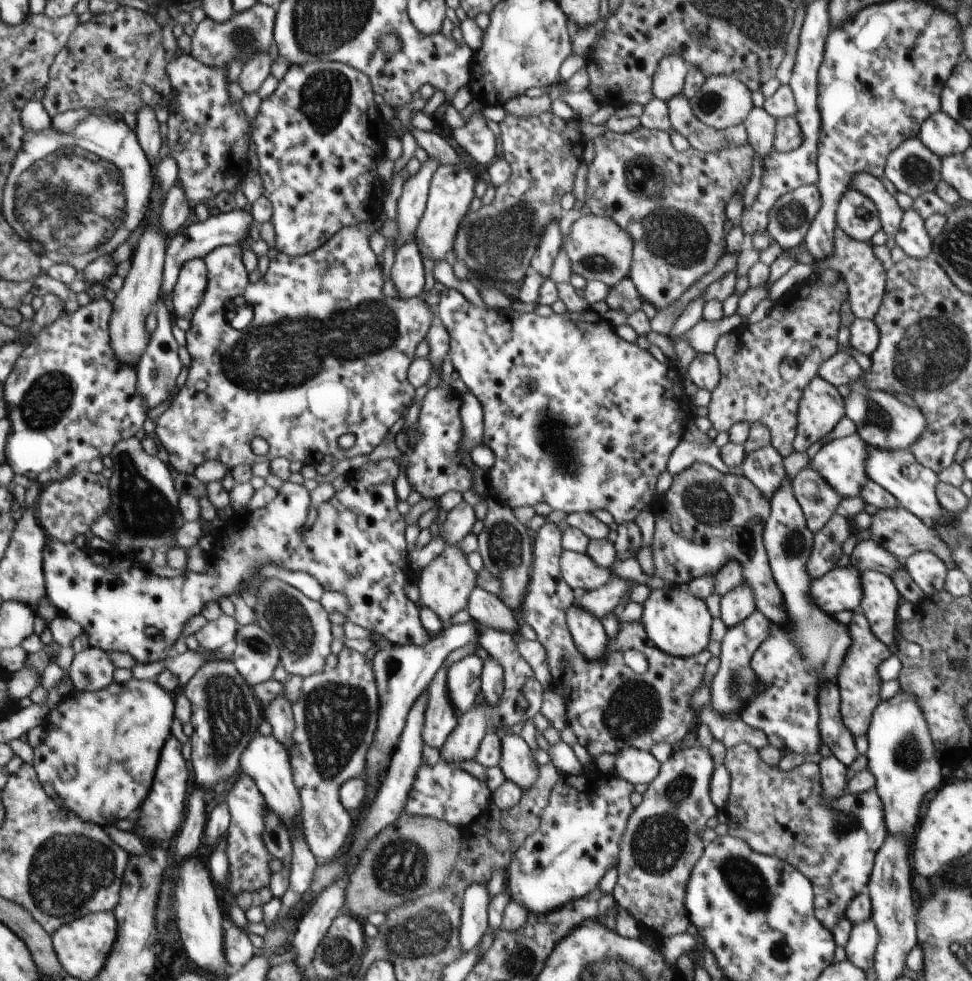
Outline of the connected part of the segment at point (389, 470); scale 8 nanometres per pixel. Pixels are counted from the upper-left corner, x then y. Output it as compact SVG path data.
M390 458L377 463L369 461L356 472L348 472L347 485L336 491L332 500L319 504L317 519L309 529L303 529L307 501L304 486L289 480L284 481L279 493L268 504L246 513L247 519L243 525L215 535L206 572L186 570L173 578L159 577L147 569L133 566L132 557L116 550L98 551L91 546L78 549L73 543L48 539L44 553L46 600L55 606L58 614L77 622L83 628L83 632L88 635L90 647L101 648L107 653L128 653L138 663L150 664L168 656L168 650L183 633L184 625L193 616L200 615L205 604L218 603L222 597L233 600L234 597L241 597L243 592L258 595L262 582L258 576L258 568L276 565L287 571L308 573L319 581L325 591L345 594L349 602L348 620L367 628L371 633L385 636L393 645L426 644L440 632L431 633L422 626L419 607L404 591L404 585L414 574L409 564L409 551L404 537L406 516L396 509L399 500L394 491L394 482L398 476L400 469Z

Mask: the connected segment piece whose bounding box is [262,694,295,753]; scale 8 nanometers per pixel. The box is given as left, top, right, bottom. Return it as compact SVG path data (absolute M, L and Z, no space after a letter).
M285 694L274 699L266 708L263 708L262 715L273 728L274 738L286 747L288 753L295 745L292 738L295 720L291 704L286 699Z

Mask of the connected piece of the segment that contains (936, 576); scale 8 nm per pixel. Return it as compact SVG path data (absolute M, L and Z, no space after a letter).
M933 552L914 553L903 561L903 566L925 595L940 592L945 588L948 566Z

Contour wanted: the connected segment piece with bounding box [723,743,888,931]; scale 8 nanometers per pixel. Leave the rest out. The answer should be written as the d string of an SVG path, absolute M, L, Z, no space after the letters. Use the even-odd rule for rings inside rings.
M748 743L727 748L723 764L731 776L731 789L726 808L728 834L742 839L753 851L772 855L789 862L806 878L810 879L814 893L816 918L830 931L845 916L849 902L864 892L873 869L875 856L887 835L883 800L877 790L847 795L826 801L821 787L819 764L806 761L791 771L780 770L766 764L759 750Z

